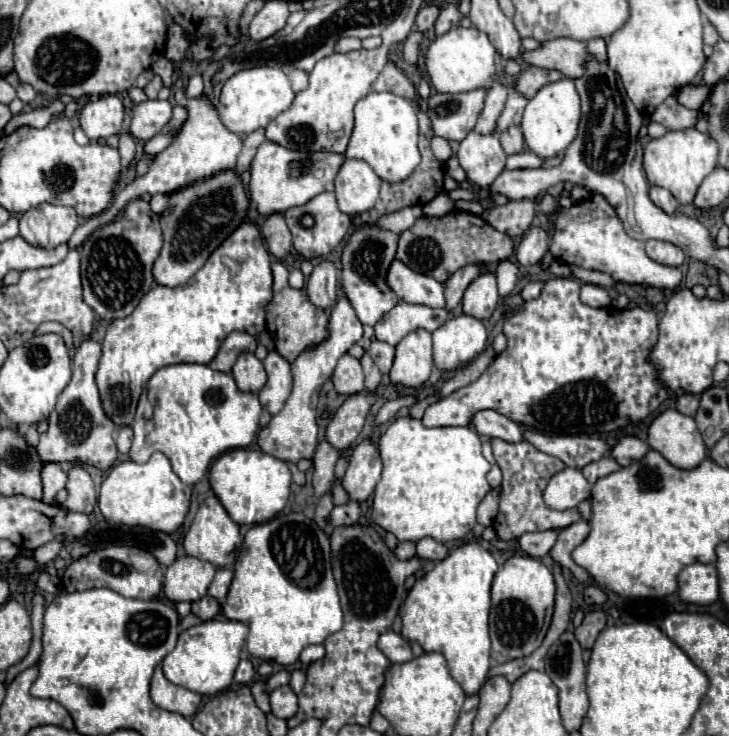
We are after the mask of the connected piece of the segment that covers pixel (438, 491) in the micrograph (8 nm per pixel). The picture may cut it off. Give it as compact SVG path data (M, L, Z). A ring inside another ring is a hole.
M396 418L390 422L390 426L386 428L386 432L380 436L378 440L378 452L380 452L380 458L382 458L382 478L374 490L374 504L372 504L372 520L382 526L386 532L392 532L400 542L418 542L426 536L434 538L436 542L452 542L452 540L460 540L464 538L472 526L476 524L476 508L478 504L484 500L484 496L490 492L490 486L488 486L488 480L486 480L486 472L490 470L490 464L486 462L486 458L482 456L482 444L480 444L480 438L476 434L474 428L466 426L466 428L426 428L420 420L416 418Z

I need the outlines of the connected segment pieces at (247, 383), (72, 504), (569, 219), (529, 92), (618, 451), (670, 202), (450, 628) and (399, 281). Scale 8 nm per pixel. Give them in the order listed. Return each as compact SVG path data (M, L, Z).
M248 352L244 356L238 356L232 368L232 376L242 392L260 392L266 384L266 372L262 362Z
M72 468L68 474L68 498L62 504L64 510L68 512L82 512L82 514L92 514L92 510L96 508L96 488L94 482L90 478L90 474L82 468Z
M598 192L592 194L588 200L572 204L570 208L558 206L556 198L546 194L542 200L536 202L536 214L546 214L552 220L554 234L550 240L550 252L562 264L600 270L610 274L616 282L646 284L660 290L676 288L682 280L682 272L678 268L664 266L648 258L648 254L644 252L644 242L624 232L622 220L618 218L614 206Z
M528 66L516 80L516 86L514 90L518 94L522 94L524 98L532 98L544 84L550 84L550 82L556 82L560 80L562 74L556 72L556 70L544 70L544 68L536 68L536 66Z
M626 436L626 438L622 438L622 440L612 448L610 456L612 456L618 464L628 466L628 464L644 458L648 452L650 452L650 446L648 446L646 442L642 442L642 440L636 438L636 436Z
M652 186L650 188L650 200L662 208L666 214L674 214L680 206L680 202L666 190L666 188L660 188L660 186Z
M478 542L462 544L456 550L452 550L444 560L440 560L428 574L424 574L422 580L416 580L414 588L408 592L408 598L400 610L400 618L404 624L402 636L408 638L410 642L418 642L424 648L424 652L444 654L454 680L464 688L466 694L476 694L490 670L490 590L496 570L498 564L486 548L482 548Z
M400 260L390 264L386 284L408 304L426 304L432 308L444 304L444 284L410 270Z

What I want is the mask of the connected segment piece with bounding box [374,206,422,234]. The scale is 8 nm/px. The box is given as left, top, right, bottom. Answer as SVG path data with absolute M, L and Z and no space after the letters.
M422 206L402 208L402 210L398 210L398 212L392 212L392 214L388 214L388 216L382 216L374 226L400 234L400 232L404 232L404 228L410 228L410 226L416 222L416 218L422 216L420 208L422 208Z

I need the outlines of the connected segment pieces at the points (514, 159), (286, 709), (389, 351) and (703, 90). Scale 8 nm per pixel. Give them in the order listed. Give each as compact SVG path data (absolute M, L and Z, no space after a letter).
M520 152L520 154L508 156L506 168L508 170L514 170L514 168L540 168L542 164L544 164L544 158L540 158L538 154L534 154L534 152Z
M280 686L270 692L272 714L278 718L292 718L298 710L298 696L292 692L290 686Z
M374 340L368 348L372 360L376 362L376 366L380 368L382 374L388 374L390 368L392 368L392 362L394 362L394 346L390 344L384 344L380 340Z
M704 84L702 86L684 86L676 94L676 98L682 106L686 106L690 110L698 110L704 104L704 100L708 98L708 94L710 94L710 88L704 86Z

